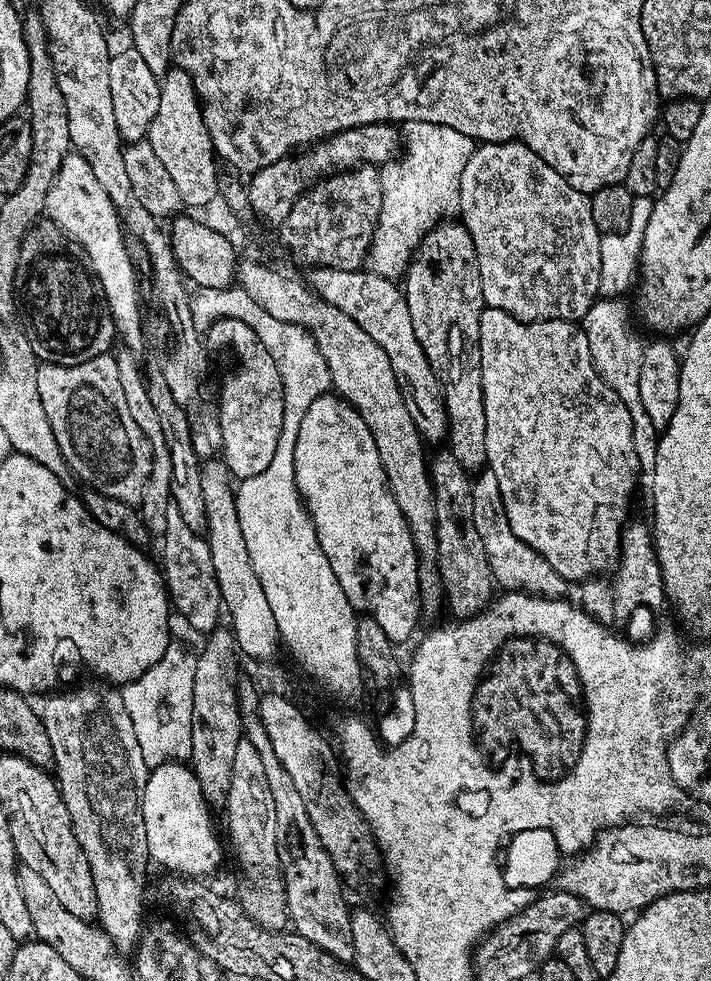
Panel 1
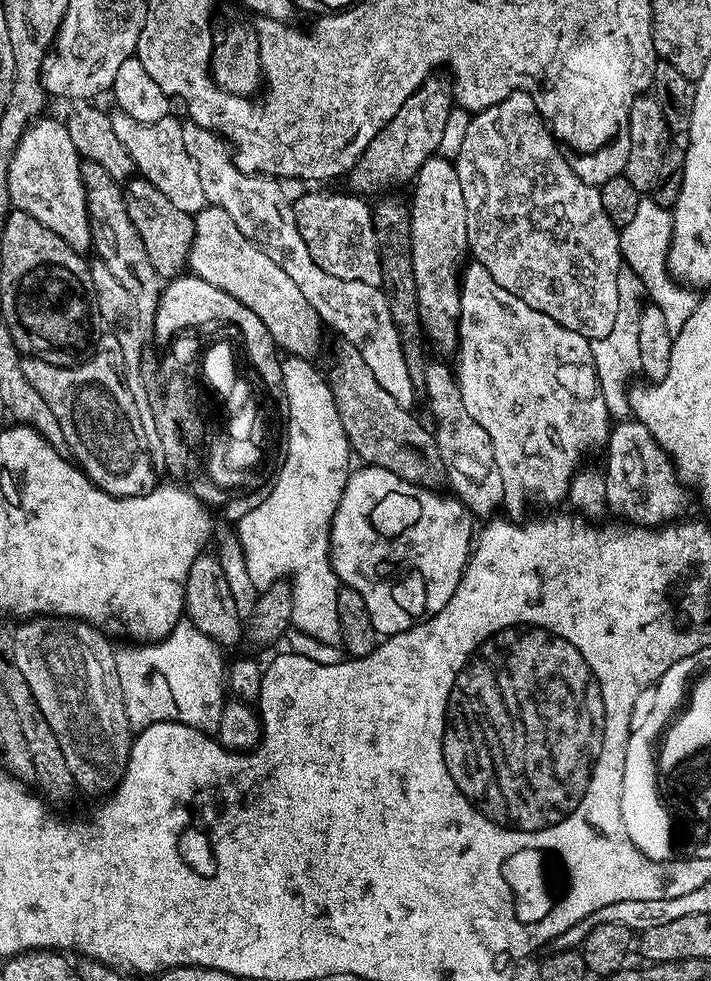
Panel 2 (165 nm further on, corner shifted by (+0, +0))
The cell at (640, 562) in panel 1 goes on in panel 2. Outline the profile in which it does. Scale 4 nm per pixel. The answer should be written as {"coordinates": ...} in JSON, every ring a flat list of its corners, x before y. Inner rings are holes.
{"coordinates":[[624,418,617,424,620,425,617,428,615,425,608,433,608,468,603,469,607,507,620,515,617,517,642,528,659,528,683,517,690,488,677,476,671,456,662,446,658,446,650,430,646,430,639,420]]}

